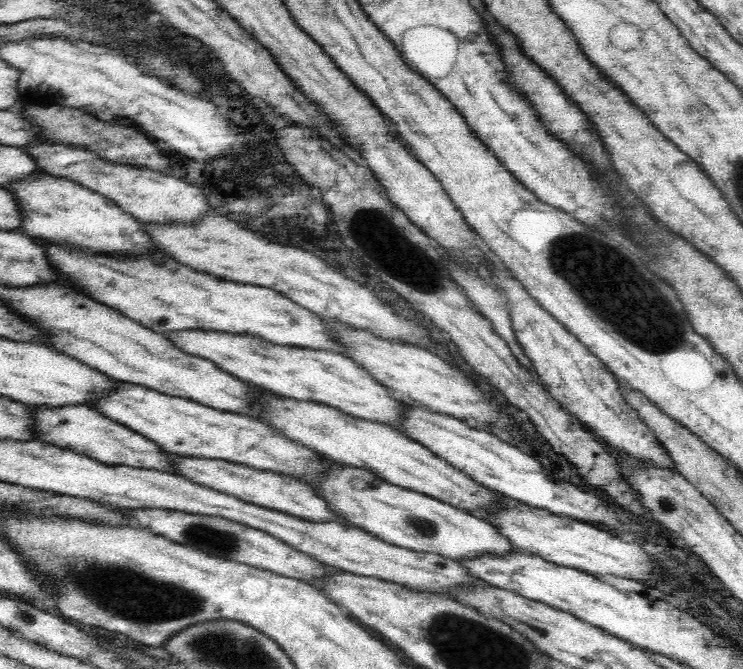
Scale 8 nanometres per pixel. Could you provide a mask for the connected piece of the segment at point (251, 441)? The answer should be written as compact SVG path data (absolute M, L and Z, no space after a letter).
M120 382L110 398L92 406L128 429L156 442L170 455L224 461L252 470L283 474L310 487L320 485L326 474L339 466L334 460L287 438L269 424L256 419L214 410L187 398L164 396L155 390Z

